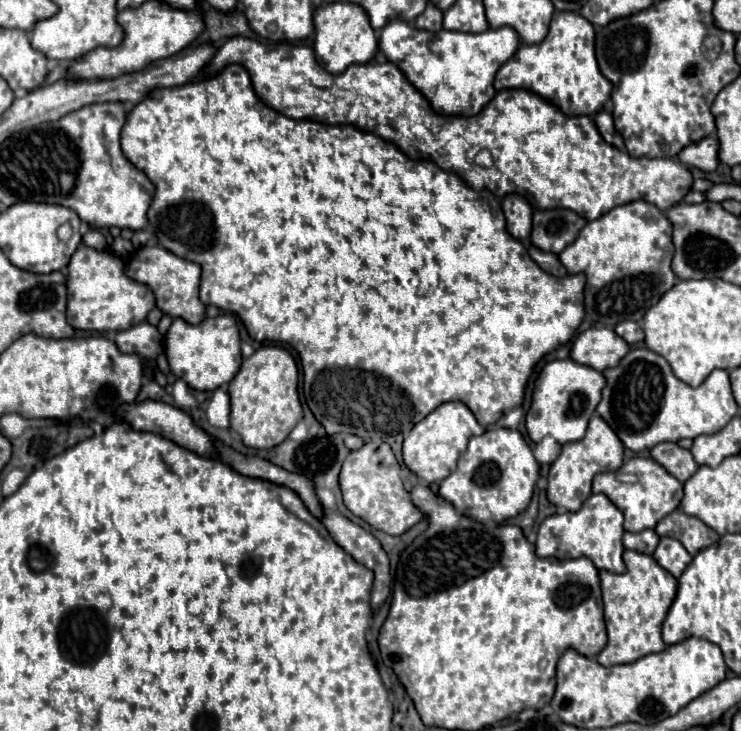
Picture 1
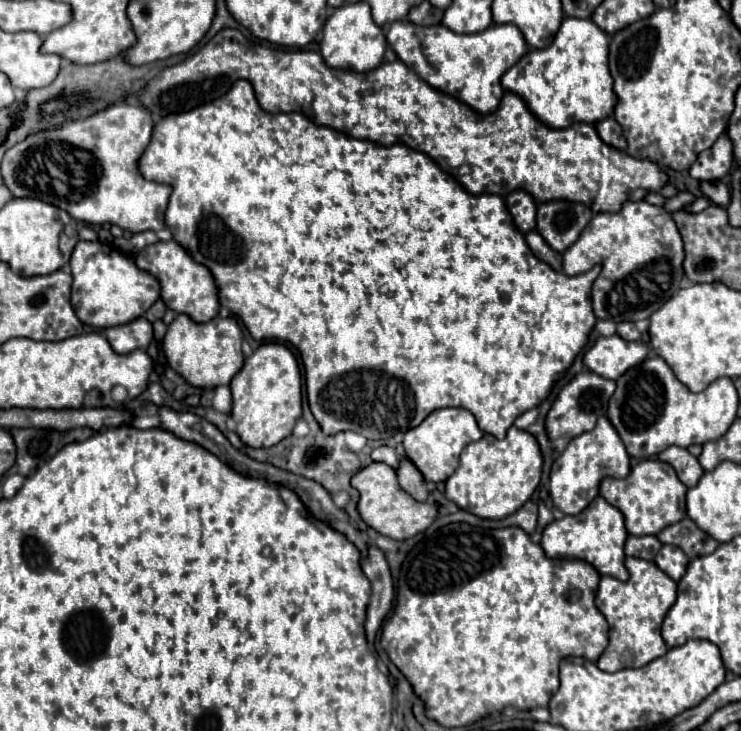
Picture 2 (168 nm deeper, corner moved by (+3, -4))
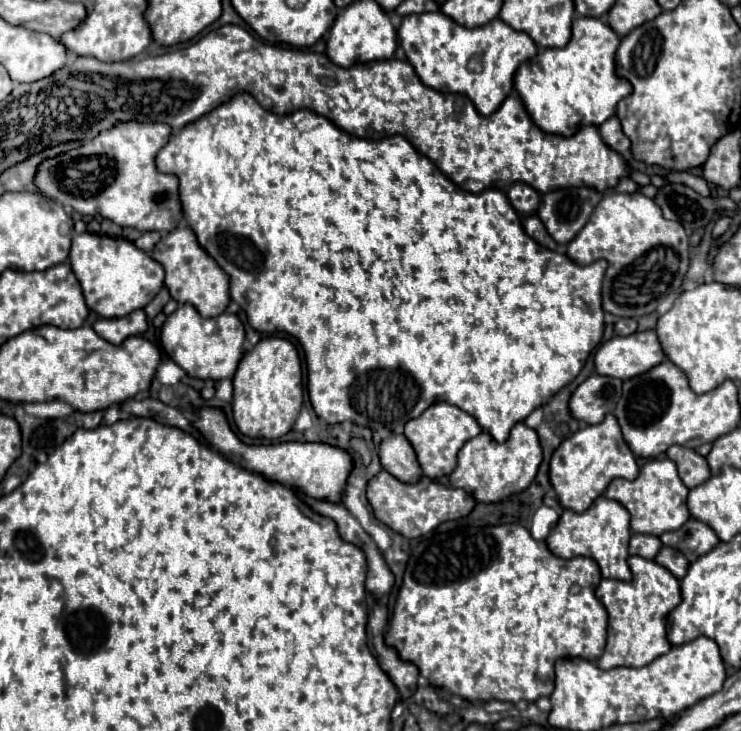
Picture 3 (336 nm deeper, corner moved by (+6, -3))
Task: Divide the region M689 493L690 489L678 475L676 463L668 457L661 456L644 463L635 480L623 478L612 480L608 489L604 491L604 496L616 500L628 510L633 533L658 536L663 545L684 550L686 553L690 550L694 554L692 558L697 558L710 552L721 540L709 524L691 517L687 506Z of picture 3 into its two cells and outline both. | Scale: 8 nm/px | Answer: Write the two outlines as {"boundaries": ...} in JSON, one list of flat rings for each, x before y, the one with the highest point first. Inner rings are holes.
{"boundaries":[[[661,456,644,463,635,480,623,478,612,480,608,489,604,491,604,496,610,500,616,500,628,510,633,533,652,534,659,537,664,532,679,530,691,518,687,506,689,493,690,489,684,485,678,475,676,463,668,457]],[[694,517,689,518,679,530,664,532,659,537,665,546,684,550,686,553,688,553,687,550,690,550,694,554,692,558,710,552,714,546,721,542,709,524,696,520]]]}

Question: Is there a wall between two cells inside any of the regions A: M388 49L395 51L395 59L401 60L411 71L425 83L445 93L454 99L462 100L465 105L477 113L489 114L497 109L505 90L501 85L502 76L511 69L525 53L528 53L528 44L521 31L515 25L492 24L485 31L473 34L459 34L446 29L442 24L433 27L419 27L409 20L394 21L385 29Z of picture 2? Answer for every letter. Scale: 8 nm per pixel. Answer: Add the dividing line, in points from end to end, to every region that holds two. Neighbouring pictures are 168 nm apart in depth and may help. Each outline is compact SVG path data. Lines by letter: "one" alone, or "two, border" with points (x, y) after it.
A: one

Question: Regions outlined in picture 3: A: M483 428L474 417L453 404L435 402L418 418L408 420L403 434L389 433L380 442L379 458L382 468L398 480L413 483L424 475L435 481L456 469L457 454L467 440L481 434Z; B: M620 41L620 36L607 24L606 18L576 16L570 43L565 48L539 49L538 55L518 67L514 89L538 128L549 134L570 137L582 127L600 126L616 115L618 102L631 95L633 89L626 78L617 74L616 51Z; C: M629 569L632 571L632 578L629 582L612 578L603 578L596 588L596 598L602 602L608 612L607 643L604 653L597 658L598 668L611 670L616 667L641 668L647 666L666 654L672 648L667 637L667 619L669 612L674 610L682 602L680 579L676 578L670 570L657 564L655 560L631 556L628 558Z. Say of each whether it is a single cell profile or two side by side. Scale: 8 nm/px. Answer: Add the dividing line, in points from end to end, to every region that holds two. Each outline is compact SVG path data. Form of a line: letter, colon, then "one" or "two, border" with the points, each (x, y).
A: two, border (404, 433), (403, 435), (414, 450), (422, 474)
B: one
C: one

